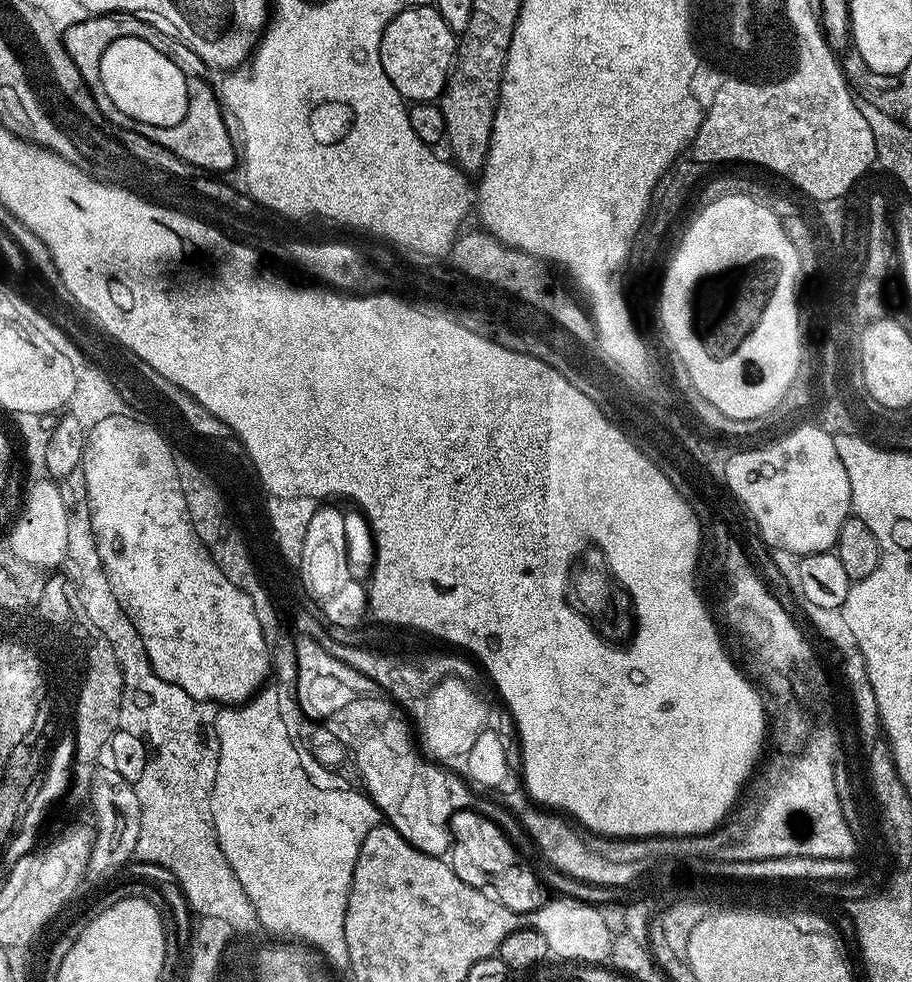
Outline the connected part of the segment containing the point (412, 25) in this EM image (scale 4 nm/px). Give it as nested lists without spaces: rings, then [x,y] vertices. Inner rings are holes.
[[[431,3],[420,4],[417,8],[406,6],[382,34],[382,70],[386,78],[394,82],[394,90],[405,101],[439,101],[456,59],[457,43],[457,33],[452,32],[446,22],[442,22],[442,14],[438,14]]]

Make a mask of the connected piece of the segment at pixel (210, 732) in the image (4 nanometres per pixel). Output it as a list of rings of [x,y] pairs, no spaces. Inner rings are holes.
[[[156,676],[156,682],[144,682],[144,696],[128,696],[126,693],[122,694],[122,698],[156,698],[156,704],[148,704],[150,712],[148,712],[148,726],[150,726],[150,734],[152,737],[149,740],[154,740],[154,746],[158,746],[158,760],[156,764],[148,764],[146,770],[142,770],[142,778],[134,781],[136,786],[136,793],[138,794],[138,806],[142,810],[142,826],[138,830],[138,846],[136,847],[135,859],[146,864],[157,864],[166,870],[170,870],[170,874],[177,882],[179,891],[184,891],[184,896],[188,899],[190,907],[196,911],[197,917],[210,915],[211,917],[222,918],[223,921],[230,922],[236,934],[241,932],[257,931],[258,921],[256,918],[256,911],[250,902],[250,898],[246,894],[246,890],[242,886],[242,882],[238,882],[238,878],[234,874],[234,870],[230,866],[230,862],[226,862],[226,858],[222,854],[222,846],[216,837],[214,830],[214,822],[212,821],[212,811],[210,810],[210,802],[212,801],[212,791],[214,790],[214,778],[218,770],[218,754],[220,747],[218,746],[218,738],[216,737],[216,714],[218,711],[217,705],[210,700],[196,700],[190,694],[186,694],[186,690],[182,690],[182,686],[174,686],[170,682],[166,682],[161,676]]]

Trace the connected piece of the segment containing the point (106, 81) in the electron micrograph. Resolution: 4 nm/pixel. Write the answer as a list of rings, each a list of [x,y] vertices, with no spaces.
[[[120,40],[120,44],[108,48],[108,56],[104,56],[102,62],[102,86],[112,92],[112,100],[116,100],[124,112],[132,112],[132,116],[140,116],[140,120],[149,120],[150,126],[177,126],[185,118],[190,80],[184,77],[187,76],[185,69],[173,60],[164,60],[160,52],[152,52],[152,48],[140,44],[140,40]]]

